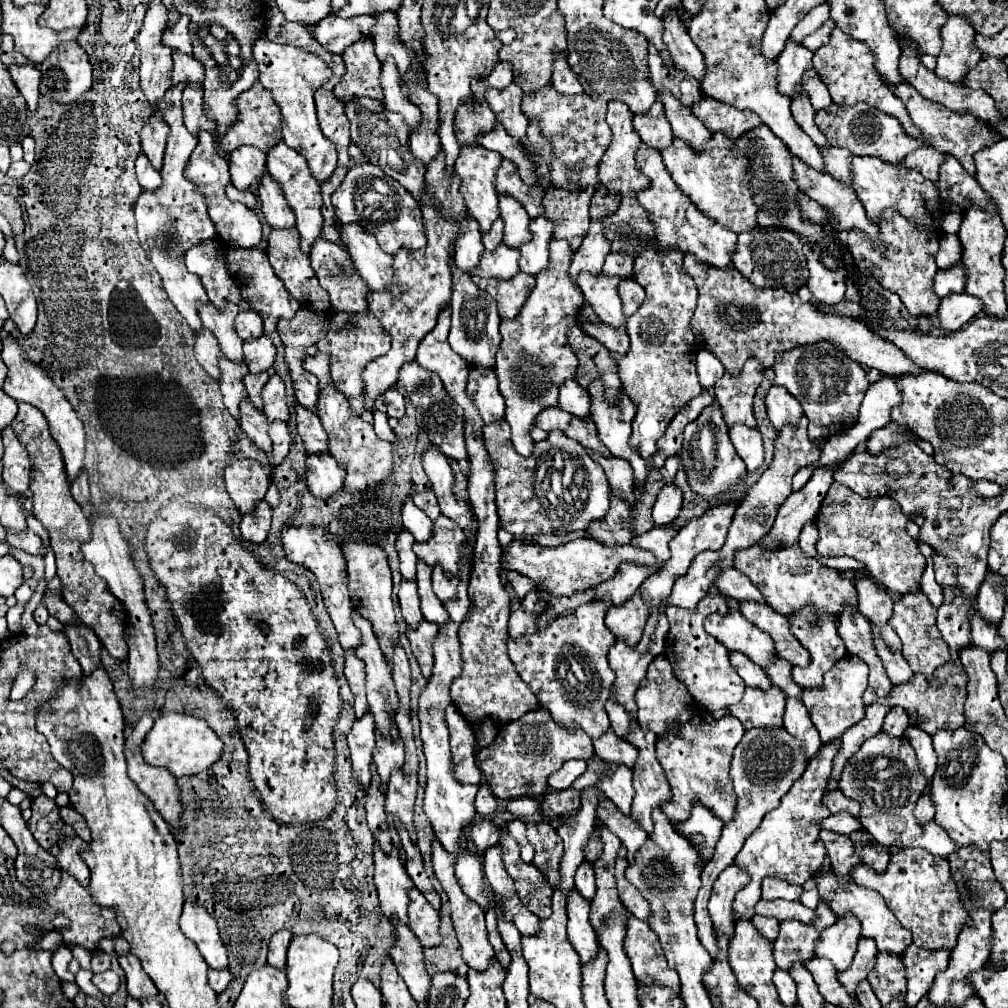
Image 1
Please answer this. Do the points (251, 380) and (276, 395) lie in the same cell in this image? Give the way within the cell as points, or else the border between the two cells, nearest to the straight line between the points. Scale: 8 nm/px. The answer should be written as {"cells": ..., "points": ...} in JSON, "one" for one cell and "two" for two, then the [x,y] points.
{"cells":"two","points":[[263,413],[264,403],[262,398],[262,390],[265,390],[270,374]]}

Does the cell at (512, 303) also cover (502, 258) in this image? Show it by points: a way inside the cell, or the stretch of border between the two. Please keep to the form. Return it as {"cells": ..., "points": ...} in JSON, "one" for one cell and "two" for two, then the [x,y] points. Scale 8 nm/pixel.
{"cells":"two","points":[[476,280],[480,278],[495,278],[499,281],[510,281],[511,279],[514,279],[514,276],[516,276],[516,274],[519,271]]}

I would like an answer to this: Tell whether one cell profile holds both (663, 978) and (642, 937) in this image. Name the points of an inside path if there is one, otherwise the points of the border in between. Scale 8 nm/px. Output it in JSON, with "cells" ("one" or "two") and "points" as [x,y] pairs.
{"cells":"one","points":[[646,960]]}

